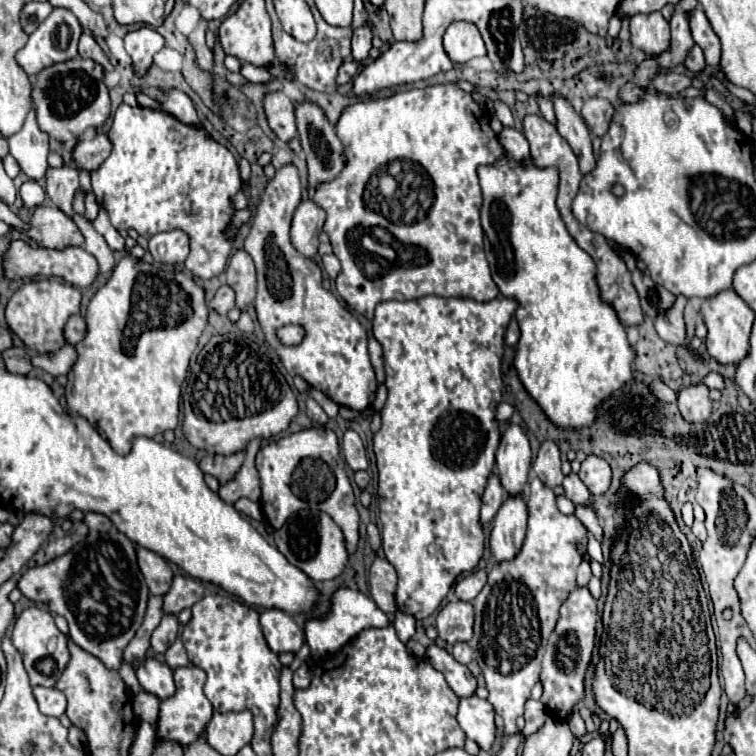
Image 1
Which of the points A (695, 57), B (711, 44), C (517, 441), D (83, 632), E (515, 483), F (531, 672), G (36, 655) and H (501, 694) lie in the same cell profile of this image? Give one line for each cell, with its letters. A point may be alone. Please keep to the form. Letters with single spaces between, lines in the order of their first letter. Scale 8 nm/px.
A
B
C E
D
F H
G

